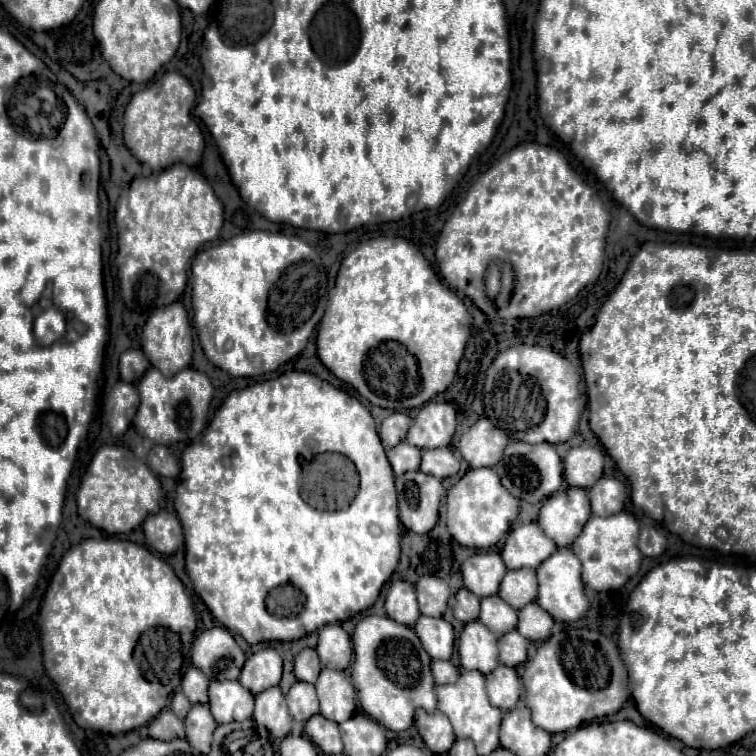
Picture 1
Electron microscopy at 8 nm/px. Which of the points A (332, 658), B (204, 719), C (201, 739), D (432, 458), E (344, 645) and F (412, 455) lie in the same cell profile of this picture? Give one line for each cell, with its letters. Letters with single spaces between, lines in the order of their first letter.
A E
B C
D
F

